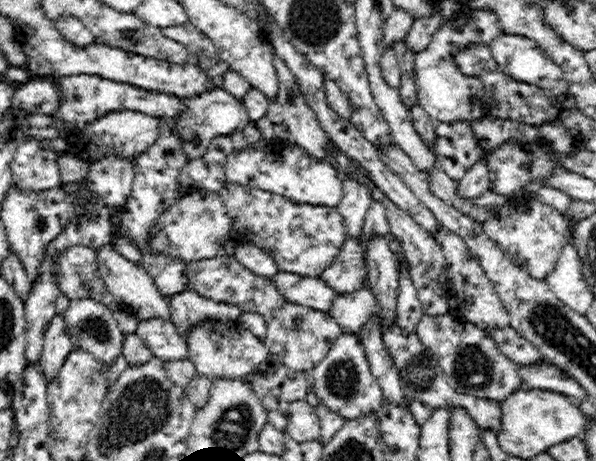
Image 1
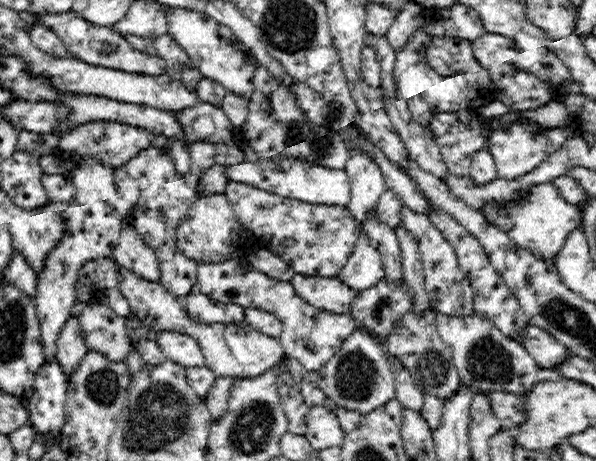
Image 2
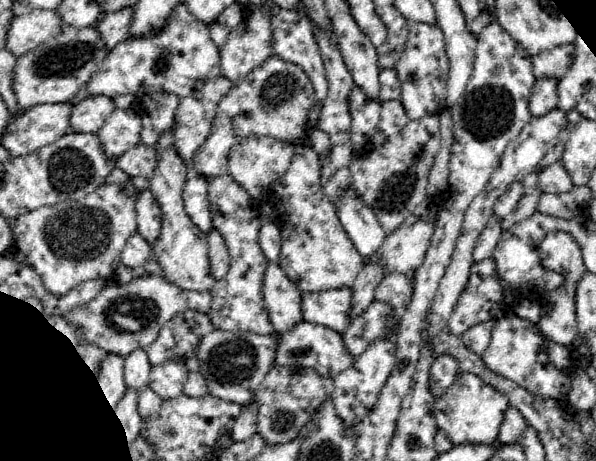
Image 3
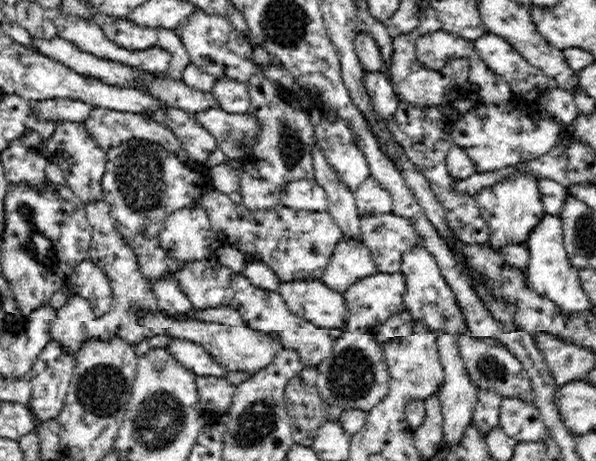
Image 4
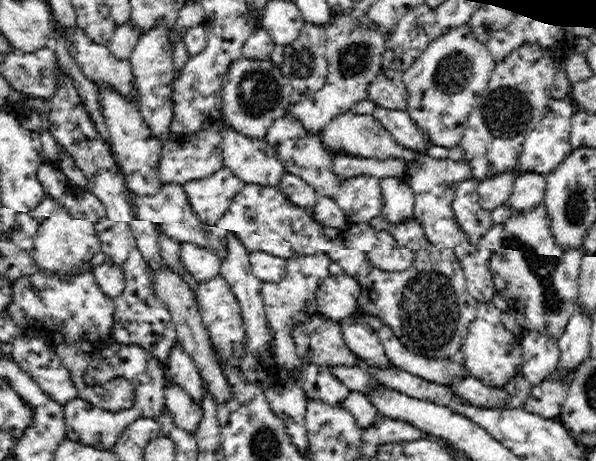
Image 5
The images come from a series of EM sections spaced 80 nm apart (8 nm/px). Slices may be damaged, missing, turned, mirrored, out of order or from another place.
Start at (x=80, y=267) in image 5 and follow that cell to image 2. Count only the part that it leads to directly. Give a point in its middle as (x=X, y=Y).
(x=538, y=219)

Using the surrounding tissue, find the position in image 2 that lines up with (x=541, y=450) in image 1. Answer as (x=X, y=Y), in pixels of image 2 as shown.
(x=561, y=439)

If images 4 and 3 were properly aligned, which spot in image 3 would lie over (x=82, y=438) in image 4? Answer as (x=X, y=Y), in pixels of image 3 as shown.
(x=18, y=183)

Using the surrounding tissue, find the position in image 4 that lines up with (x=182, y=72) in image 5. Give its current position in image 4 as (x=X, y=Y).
(x=426, y=381)

